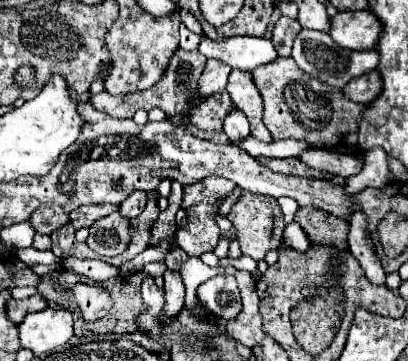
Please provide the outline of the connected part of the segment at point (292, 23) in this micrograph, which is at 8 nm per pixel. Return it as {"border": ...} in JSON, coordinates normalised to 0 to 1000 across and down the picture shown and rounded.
{"border":[[[689,47],[669,80],[669,119],[674,119],[674,136],[684,147],[684,158],[708,158],[713,152],[713,130],[718,130],[718,114],[728,102],[728,91],[738,86],[738,69],[733,58],[713,53],[713,47]]]}

